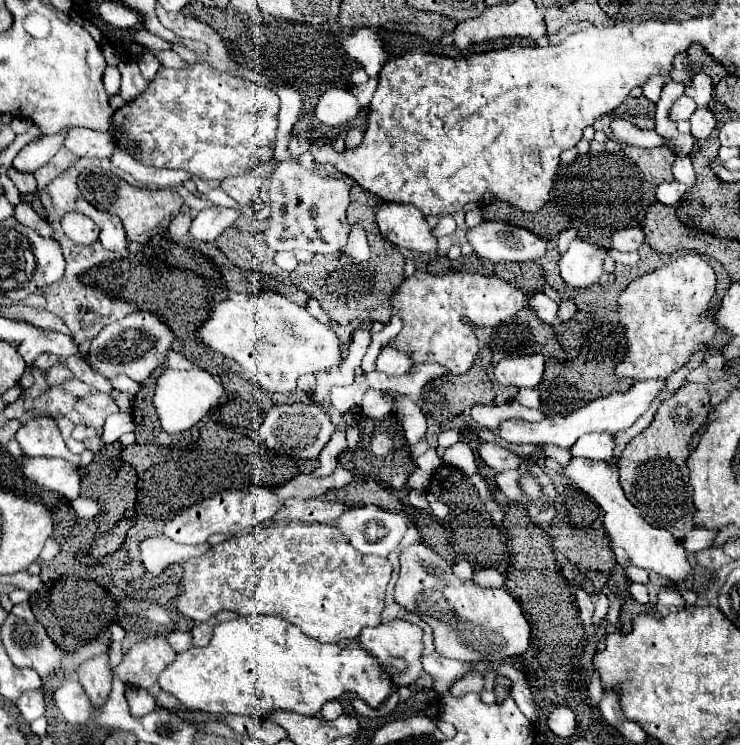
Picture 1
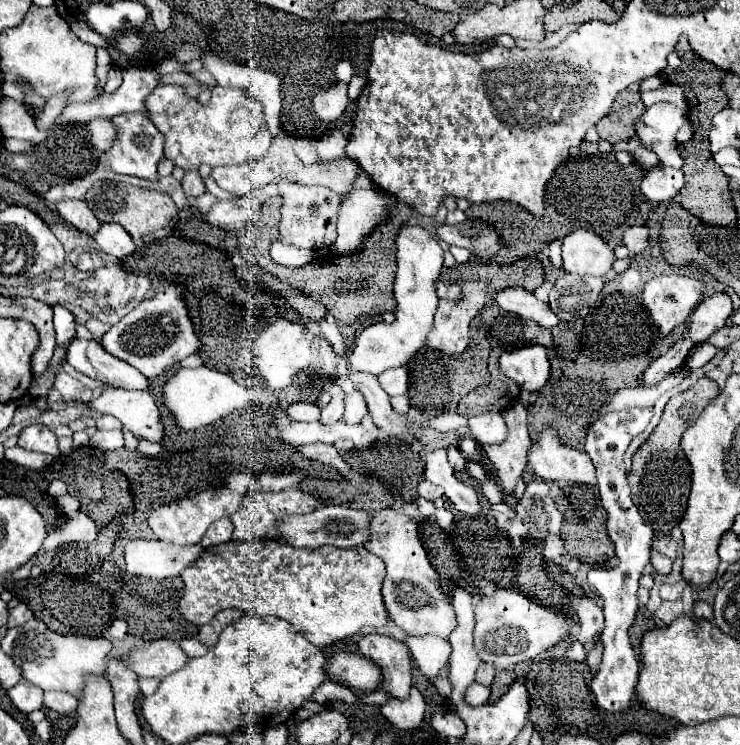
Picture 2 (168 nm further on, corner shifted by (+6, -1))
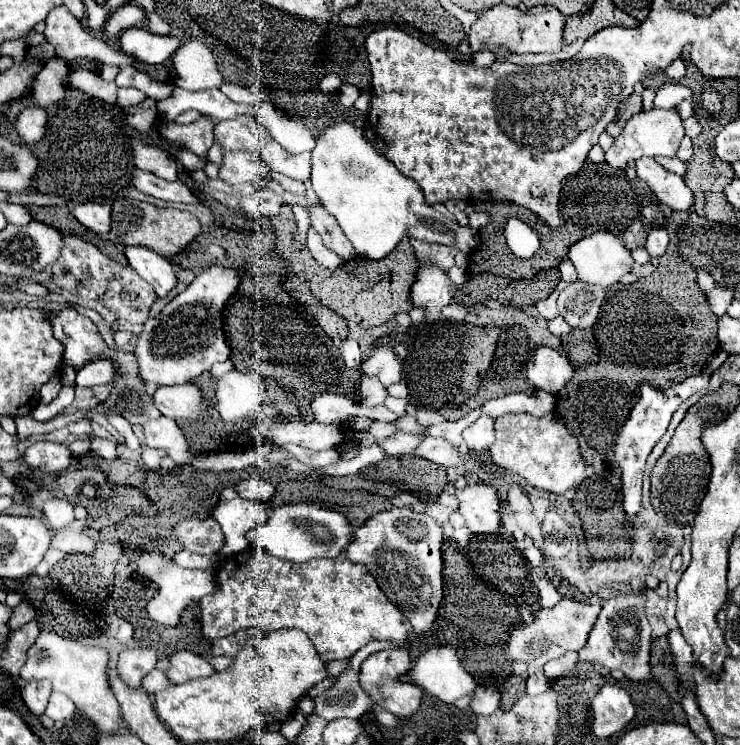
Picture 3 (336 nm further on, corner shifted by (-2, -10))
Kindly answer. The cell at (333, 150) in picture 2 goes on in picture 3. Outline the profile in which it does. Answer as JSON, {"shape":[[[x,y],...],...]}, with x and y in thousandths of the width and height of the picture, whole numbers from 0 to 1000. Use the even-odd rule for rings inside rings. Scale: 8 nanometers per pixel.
{"shape":[[[468,162],[454,165],[451,170],[438,173],[427,184],[427,197],[422,200],[422,238],[419,240],[422,240],[422,254],[427,256],[438,281],[457,294],[459,305],[465,307],[468,318],[476,323],[478,334],[486,345],[516,348],[538,329],[538,323],[543,318],[559,318],[559,321],[578,323],[578,326],[597,326],[605,332],[616,332],[627,340],[635,340],[649,326],[641,307],[622,305],[616,297],[605,294],[603,289],[597,289],[595,283],[581,278],[573,270],[573,259],[570,259],[568,248],[559,240],[546,238],[532,224],[530,216],[524,216],[519,208],[514,208],[503,197],[497,184],[492,181],[492,176],[478,170],[476,165],[468,165]]]}

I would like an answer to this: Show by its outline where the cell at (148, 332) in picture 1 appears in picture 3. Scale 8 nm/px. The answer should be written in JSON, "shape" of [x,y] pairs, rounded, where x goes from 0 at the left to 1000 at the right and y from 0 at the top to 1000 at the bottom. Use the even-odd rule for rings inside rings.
{"shape":[[[289,356],[273,364],[251,391],[241,393],[216,420],[216,426],[205,426],[197,431],[195,444],[186,455],[186,466],[181,471],[189,493],[189,506],[197,514],[211,517],[243,517],[270,506],[276,498],[295,485],[305,485],[311,478],[311,467],[305,460],[301,443],[300,419],[304,405],[319,393],[324,383],[324,372],[319,361],[305,361]],[[235,423],[246,423],[246,434],[230,436]],[[278,442],[288,443],[285,460],[278,463]]]}

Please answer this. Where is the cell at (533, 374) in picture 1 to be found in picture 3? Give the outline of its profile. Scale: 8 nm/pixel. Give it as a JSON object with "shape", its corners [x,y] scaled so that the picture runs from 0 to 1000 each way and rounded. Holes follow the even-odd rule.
{"shape":[[[727,466],[722,485],[714,487],[714,509],[738,528],[754,528],[773,509],[773,498],[770,485],[746,466]]]}

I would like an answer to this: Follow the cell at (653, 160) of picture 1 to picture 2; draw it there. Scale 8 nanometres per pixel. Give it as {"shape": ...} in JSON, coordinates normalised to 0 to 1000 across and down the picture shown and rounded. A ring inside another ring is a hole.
{"shape":[[[841,121],[830,134],[824,150],[805,166],[811,185],[822,191],[849,191],[857,185],[857,169],[870,153],[873,142],[865,134],[865,126]]]}

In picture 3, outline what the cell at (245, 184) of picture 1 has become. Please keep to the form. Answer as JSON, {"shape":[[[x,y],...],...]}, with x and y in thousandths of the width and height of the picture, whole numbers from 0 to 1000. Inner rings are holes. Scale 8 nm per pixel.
{"shape":[[[308,203],[297,219],[297,240],[322,248],[362,235],[362,221],[343,203]]]}

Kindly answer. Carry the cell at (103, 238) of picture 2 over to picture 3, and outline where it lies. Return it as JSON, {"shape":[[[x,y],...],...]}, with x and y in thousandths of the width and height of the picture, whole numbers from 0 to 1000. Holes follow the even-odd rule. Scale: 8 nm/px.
{"shape":[[[170,332],[168,342],[173,345],[176,358],[208,385],[214,399],[224,399],[238,385],[241,374],[235,369],[232,353],[216,345],[211,337],[195,332]]]}

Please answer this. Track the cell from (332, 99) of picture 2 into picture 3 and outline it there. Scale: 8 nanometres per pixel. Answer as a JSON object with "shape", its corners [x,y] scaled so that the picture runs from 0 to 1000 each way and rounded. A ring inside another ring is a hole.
{"shape":[[[464,113],[459,119],[457,119],[459,138],[465,144],[476,144],[476,138],[480,138],[484,133],[484,119],[481,115],[473,113]]]}

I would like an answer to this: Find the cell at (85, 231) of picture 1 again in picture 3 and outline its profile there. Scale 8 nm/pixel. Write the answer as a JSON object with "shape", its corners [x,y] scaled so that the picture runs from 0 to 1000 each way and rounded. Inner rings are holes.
{"shape":[[[108,272],[100,278],[100,291],[119,305],[122,310],[132,313],[132,315],[143,315],[149,310],[149,299],[151,299],[151,281],[146,272]]]}

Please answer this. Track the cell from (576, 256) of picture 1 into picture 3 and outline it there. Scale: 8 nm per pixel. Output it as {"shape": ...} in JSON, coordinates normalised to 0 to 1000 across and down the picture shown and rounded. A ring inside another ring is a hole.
{"shape":[[[803,313],[770,332],[768,348],[789,380],[824,385],[851,366],[857,348],[838,321],[827,313]]]}

